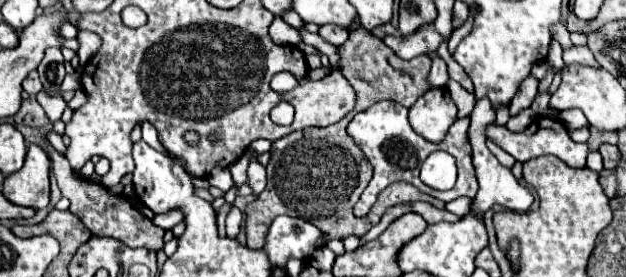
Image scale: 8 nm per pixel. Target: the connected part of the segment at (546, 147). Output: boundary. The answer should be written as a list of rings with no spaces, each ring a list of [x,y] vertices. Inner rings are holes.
[[[535,119],[523,133],[511,133],[511,131],[507,131],[507,127],[489,125],[487,127],[487,137],[491,137],[497,145],[501,145],[519,163],[531,161],[533,157],[555,155],[557,159],[561,159],[563,163],[567,163],[571,167],[585,167],[585,159],[587,159],[587,153],[589,153],[587,145],[579,145],[579,143],[571,141],[571,137],[567,135],[567,129],[561,121],[549,121],[549,119]]]

